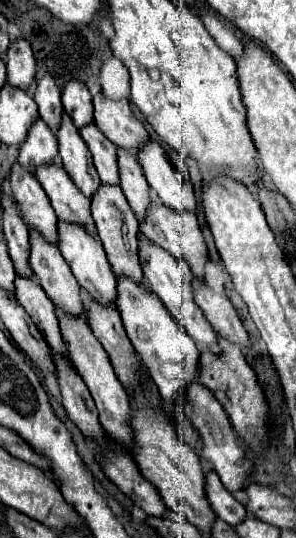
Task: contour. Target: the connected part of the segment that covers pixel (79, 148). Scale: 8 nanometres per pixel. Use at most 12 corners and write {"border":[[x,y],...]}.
{"border":[[67,113],[57,129],[59,157],[91,197],[101,181],[91,153]]}

